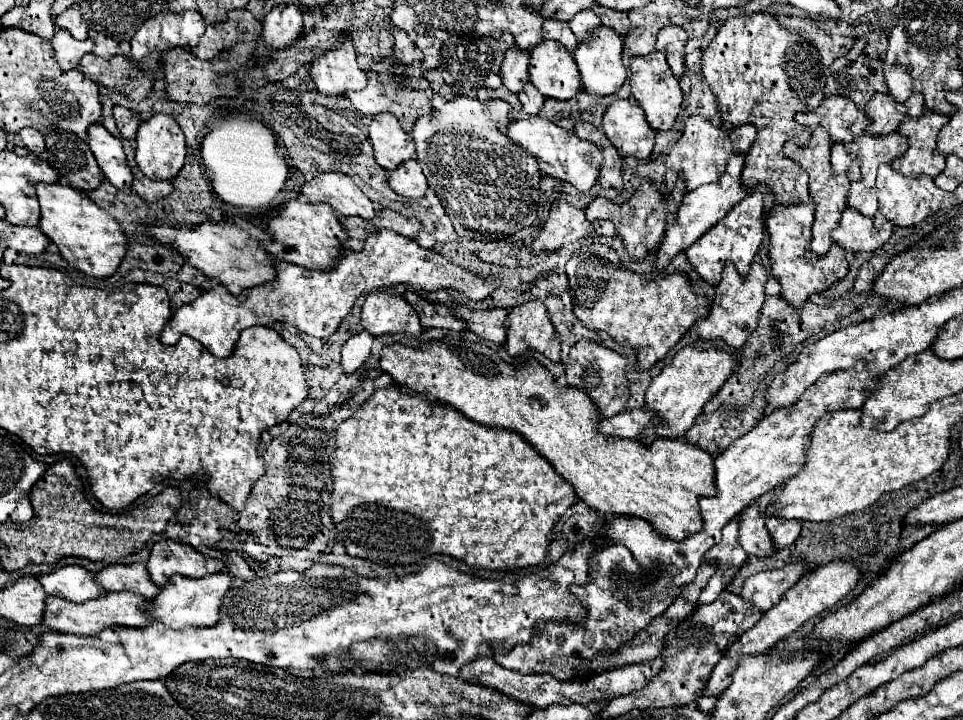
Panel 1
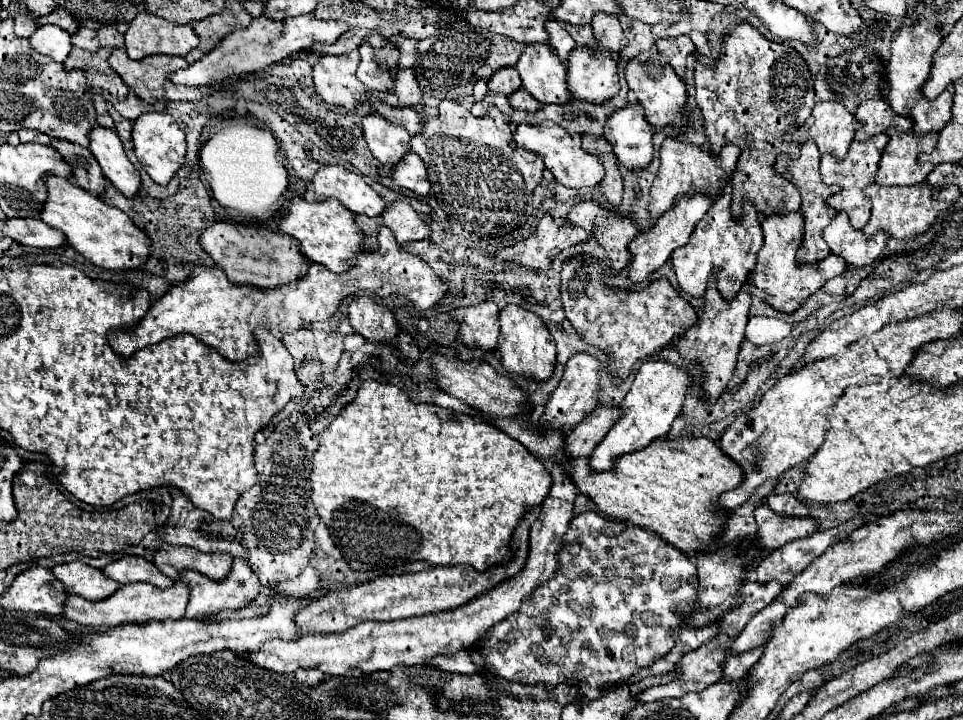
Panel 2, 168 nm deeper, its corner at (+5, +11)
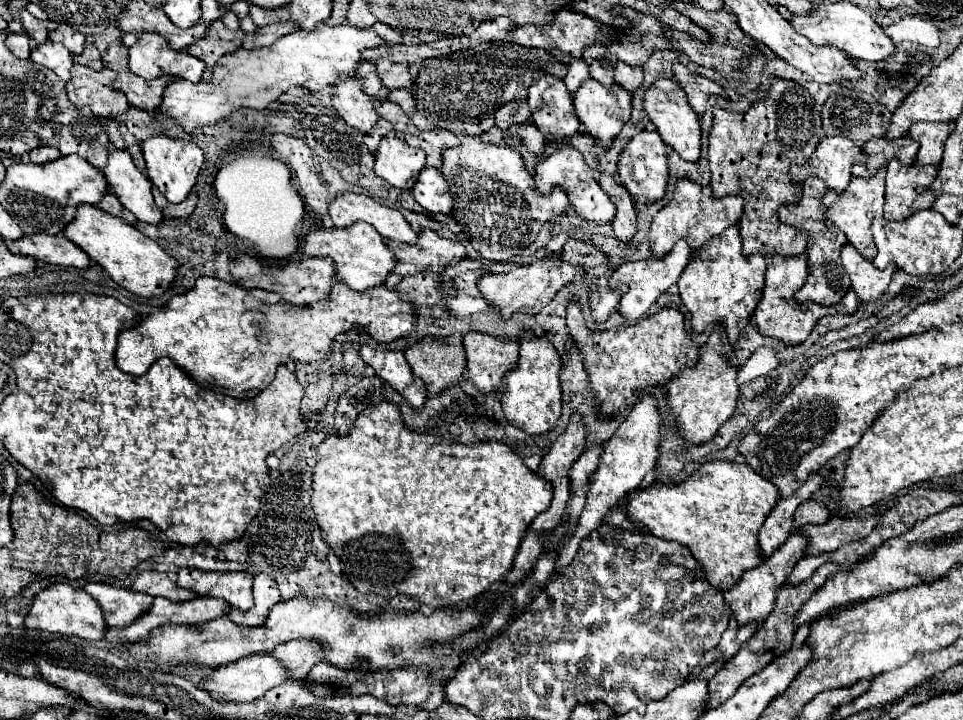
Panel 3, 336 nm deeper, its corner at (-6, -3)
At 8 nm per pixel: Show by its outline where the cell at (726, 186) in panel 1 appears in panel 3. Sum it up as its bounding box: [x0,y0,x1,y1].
[609,239,691,319]

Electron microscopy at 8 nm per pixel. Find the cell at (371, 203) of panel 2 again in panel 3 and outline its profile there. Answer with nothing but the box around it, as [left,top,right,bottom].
[329,191,417,243]

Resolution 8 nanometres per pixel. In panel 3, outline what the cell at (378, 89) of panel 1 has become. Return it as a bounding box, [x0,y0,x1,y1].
[405,129,460,167]

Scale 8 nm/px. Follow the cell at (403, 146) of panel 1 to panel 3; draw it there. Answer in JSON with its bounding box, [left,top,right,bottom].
[375,133,425,189]

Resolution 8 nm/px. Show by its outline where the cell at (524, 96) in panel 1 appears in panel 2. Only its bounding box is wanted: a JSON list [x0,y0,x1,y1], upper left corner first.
[508,89,542,113]

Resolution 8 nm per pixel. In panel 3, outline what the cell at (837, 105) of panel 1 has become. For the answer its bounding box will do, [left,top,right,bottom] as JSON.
[791,135,867,193]

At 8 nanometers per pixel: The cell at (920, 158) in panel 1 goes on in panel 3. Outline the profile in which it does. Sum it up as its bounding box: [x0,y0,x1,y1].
[885,159,937,219]

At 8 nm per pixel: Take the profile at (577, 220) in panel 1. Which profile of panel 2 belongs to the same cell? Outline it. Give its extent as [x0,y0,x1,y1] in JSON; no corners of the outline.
[496,215,590,271]

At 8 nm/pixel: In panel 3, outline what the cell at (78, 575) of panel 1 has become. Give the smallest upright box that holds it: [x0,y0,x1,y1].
[83,583,153,627]

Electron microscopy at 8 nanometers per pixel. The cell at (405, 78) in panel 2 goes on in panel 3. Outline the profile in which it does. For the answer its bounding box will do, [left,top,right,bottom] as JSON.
[389,87,417,117]

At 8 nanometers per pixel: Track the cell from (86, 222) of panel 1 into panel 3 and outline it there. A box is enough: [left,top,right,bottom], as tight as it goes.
[63,203,177,297]

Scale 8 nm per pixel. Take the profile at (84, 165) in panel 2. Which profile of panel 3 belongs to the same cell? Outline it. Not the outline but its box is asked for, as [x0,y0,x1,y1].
[97,191,123,217]

